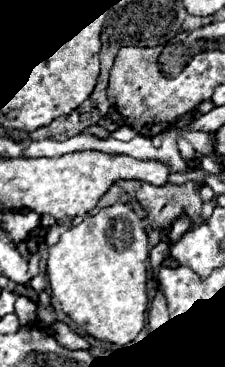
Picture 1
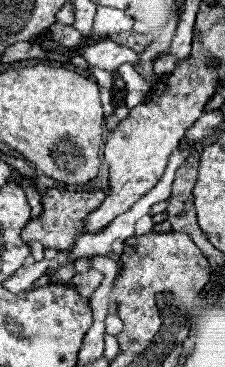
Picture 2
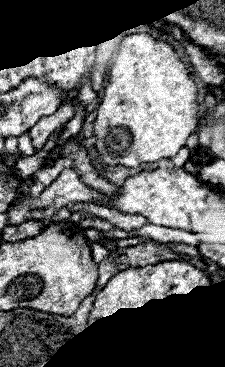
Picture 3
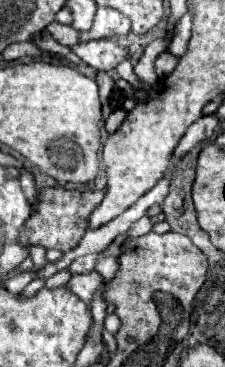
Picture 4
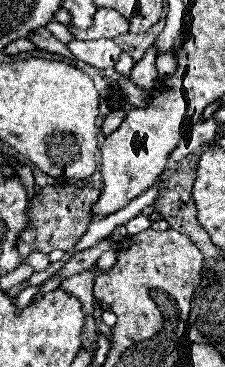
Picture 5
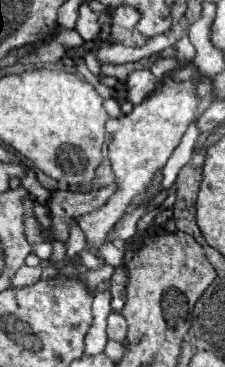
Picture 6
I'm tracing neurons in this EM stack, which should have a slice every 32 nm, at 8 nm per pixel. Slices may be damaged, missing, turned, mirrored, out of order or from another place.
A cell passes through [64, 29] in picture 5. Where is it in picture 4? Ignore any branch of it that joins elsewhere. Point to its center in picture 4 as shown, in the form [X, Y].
[66, 35]

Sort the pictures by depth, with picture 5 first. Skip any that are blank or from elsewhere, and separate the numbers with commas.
5, 4, 2, 1, 6, 3

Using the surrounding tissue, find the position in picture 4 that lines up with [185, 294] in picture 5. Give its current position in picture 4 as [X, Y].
[186, 294]

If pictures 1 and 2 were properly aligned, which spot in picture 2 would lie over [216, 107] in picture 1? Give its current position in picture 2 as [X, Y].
[108, 312]

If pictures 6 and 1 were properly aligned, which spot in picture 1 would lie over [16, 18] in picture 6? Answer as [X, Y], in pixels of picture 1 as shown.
[42, 362]

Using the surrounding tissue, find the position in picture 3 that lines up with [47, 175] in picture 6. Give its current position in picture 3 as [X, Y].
[94, 122]

